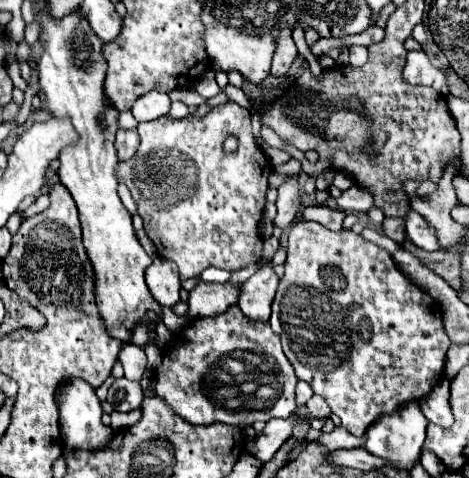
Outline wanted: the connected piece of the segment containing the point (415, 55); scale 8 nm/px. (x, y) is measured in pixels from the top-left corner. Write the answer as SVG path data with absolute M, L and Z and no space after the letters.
M410 50L406 56L406 66L404 66L404 80L408 84L424 84L432 86L440 94L448 94L448 84L446 84L446 74L438 70L436 66L430 64L428 56L424 50Z

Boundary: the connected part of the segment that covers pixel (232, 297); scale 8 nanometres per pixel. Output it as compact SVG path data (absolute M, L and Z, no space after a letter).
M198 282L196 288L190 292L188 298L188 320L202 318L202 316L212 316L228 310L228 306L236 304L236 298L240 294L240 288L226 282L226 284L208 284L208 282Z

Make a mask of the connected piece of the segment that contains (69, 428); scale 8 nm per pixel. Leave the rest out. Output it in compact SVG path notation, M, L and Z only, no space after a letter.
M80 380L66 382L58 394L58 410L60 410L60 432L62 432L62 440L66 448L98 452L110 444L114 430L102 424L100 400L96 392L92 390L92 386L88 386L88 382L80 382Z

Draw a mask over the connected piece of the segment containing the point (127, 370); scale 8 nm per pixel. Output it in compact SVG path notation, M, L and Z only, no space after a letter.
M124 344L122 350L120 350L120 354L118 354L118 360L124 366L124 376L128 380L134 380L134 382L140 384L144 372L148 370L144 348L136 346L136 344Z

